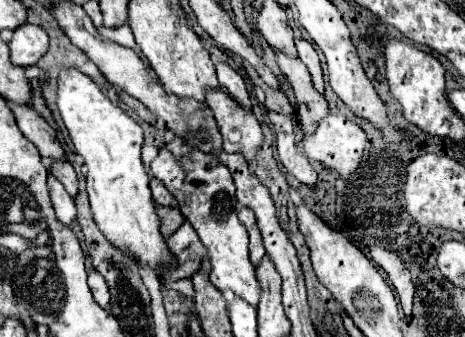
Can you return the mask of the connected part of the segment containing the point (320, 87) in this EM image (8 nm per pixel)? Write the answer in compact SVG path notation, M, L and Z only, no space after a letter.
M298 38L296 40L296 48L298 48L298 58L306 64L306 68L310 70L312 74L312 80L314 80L314 88L324 94L324 80L322 80L322 66L320 66L320 58L316 54L316 50L312 48L312 44L304 38Z

